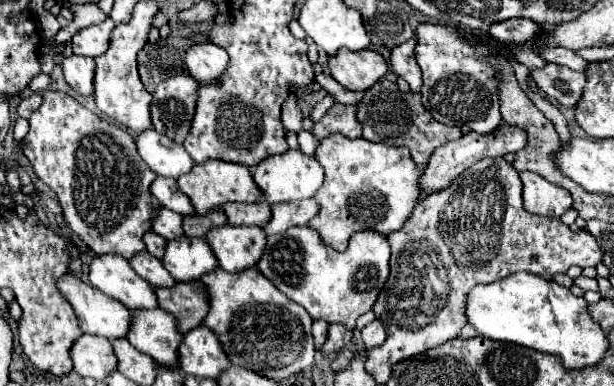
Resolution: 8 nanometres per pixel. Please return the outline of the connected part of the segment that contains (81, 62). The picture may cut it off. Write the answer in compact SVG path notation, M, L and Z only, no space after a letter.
M63 56L61 68L67 84L83 96L93 94L93 76L95 76L95 60L83 56Z

